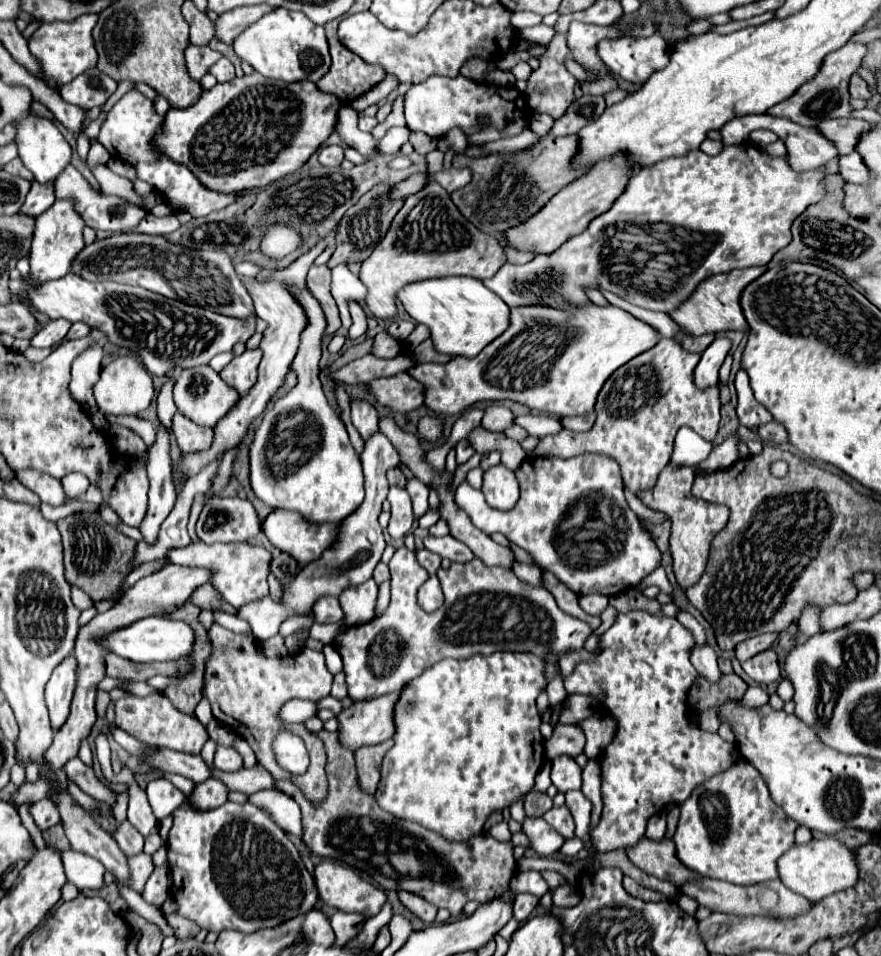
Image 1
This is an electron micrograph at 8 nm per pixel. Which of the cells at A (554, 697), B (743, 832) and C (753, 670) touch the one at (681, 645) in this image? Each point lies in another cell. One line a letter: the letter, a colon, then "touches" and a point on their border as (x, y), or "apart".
A: touches (564, 686)
B: touches (704, 782)
C: apart

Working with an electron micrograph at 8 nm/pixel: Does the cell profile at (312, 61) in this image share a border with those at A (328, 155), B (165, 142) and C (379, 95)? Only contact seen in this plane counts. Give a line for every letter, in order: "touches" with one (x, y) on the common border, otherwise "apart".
A: apart
B: touches (283, 81)
C: apart

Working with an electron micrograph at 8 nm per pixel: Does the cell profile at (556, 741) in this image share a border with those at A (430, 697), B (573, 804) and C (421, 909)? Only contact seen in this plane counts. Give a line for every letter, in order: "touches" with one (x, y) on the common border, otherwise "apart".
A: touches (544, 749)
B: apart
C: apart

